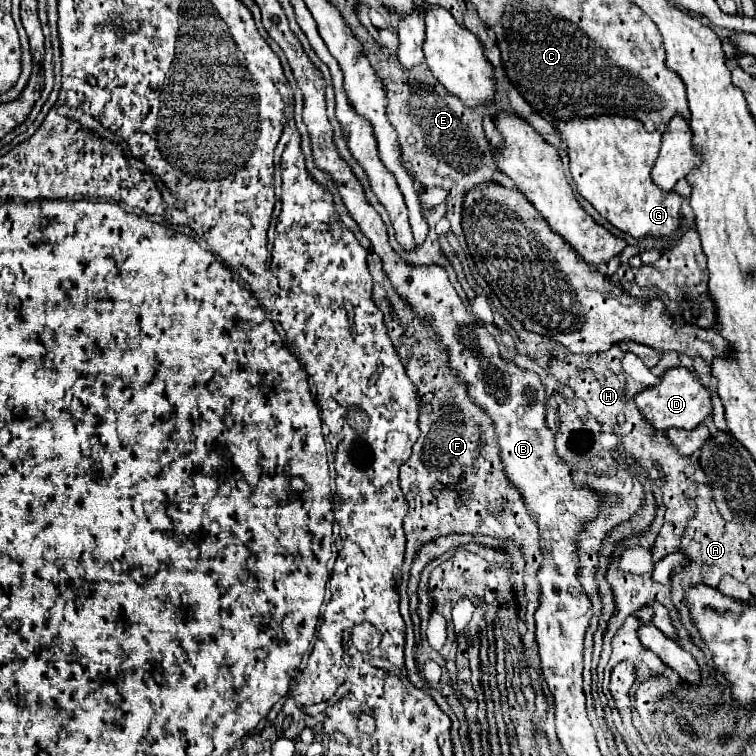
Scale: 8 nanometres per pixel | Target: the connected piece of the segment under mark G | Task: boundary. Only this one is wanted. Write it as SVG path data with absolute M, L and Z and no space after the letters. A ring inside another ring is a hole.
M591 117L587 121L557 121L567 143L571 175L577 191L619 231L643 237L673 237L681 225L683 197L659 189L651 179L651 169L661 149L661 133L645 131L643 123L629 117Z

